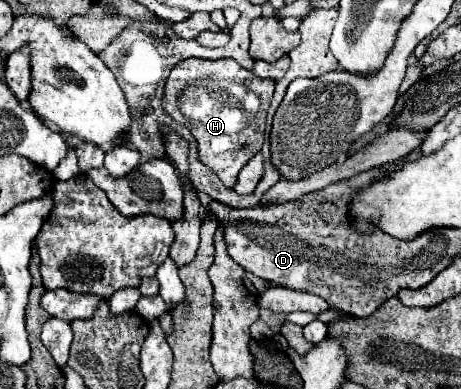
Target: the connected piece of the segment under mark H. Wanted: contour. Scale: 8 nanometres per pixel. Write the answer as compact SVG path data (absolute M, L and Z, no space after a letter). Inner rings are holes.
M189 58L171 70L165 86L163 108L195 136L199 160L219 174L227 188L237 182L239 170L261 150L265 116L275 92L275 80L259 78L235 60Z

